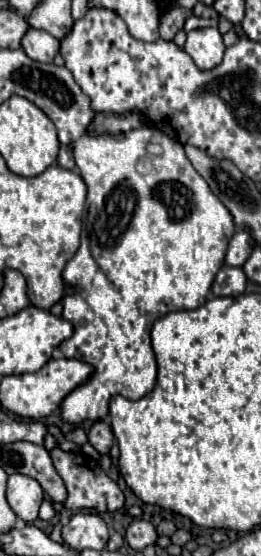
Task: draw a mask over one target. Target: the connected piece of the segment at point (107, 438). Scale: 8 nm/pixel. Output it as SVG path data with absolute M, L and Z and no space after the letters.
M96 421L96 423L90 427L90 431L88 431L88 441L92 443L92 447L94 447L98 453L106 455L106 453L110 451L112 443L114 443L112 427L110 427L108 423L104 423L104 421Z

